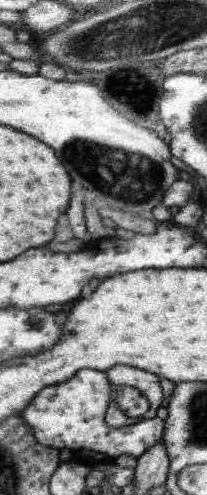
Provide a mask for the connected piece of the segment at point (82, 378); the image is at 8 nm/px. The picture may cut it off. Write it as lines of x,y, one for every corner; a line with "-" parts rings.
82,369
72,380
46,386
21,416
26,419
31,429
42,444
54,448
69,448
77,457
86,461
102,456
106,462
115,461
123,454
140,458
165,438
166,425
160,422
112,428
106,423
108,408
115,403
128,416
142,417
150,410
150,400
140,388
110,383
107,372
95,369

